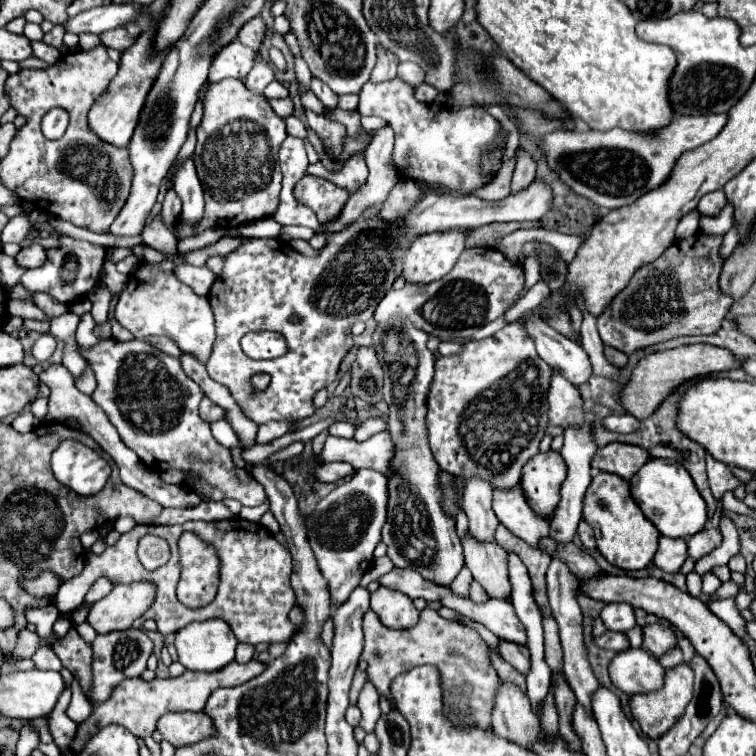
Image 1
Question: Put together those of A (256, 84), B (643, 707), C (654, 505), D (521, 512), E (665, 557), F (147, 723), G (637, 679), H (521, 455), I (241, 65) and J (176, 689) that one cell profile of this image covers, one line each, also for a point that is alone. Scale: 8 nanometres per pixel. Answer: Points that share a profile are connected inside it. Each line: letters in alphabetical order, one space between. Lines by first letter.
A
B
C
D
E
F J
G
H
I

